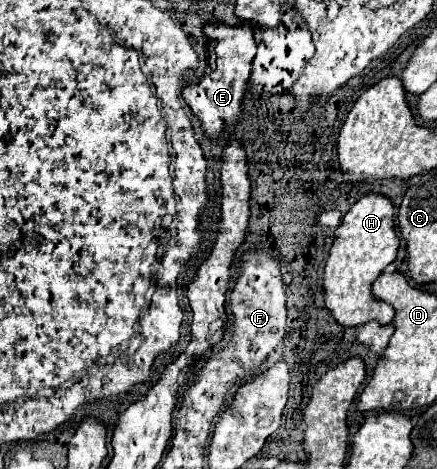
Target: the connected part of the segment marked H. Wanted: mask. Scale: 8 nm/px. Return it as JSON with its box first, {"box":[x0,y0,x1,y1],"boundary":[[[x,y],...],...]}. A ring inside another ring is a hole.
{"box":[323,193,401,327],"boundary":[[[369,193],[347,211],[341,225],[335,229],[335,241],[325,265],[323,287],[325,305],[343,327],[355,327],[373,319],[385,325],[395,317],[393,307],[379,301],[371,291],[373,281],[391,261],[395,261],[401,245],[395,211],[397,209],[389,197],[381,193]]]}

